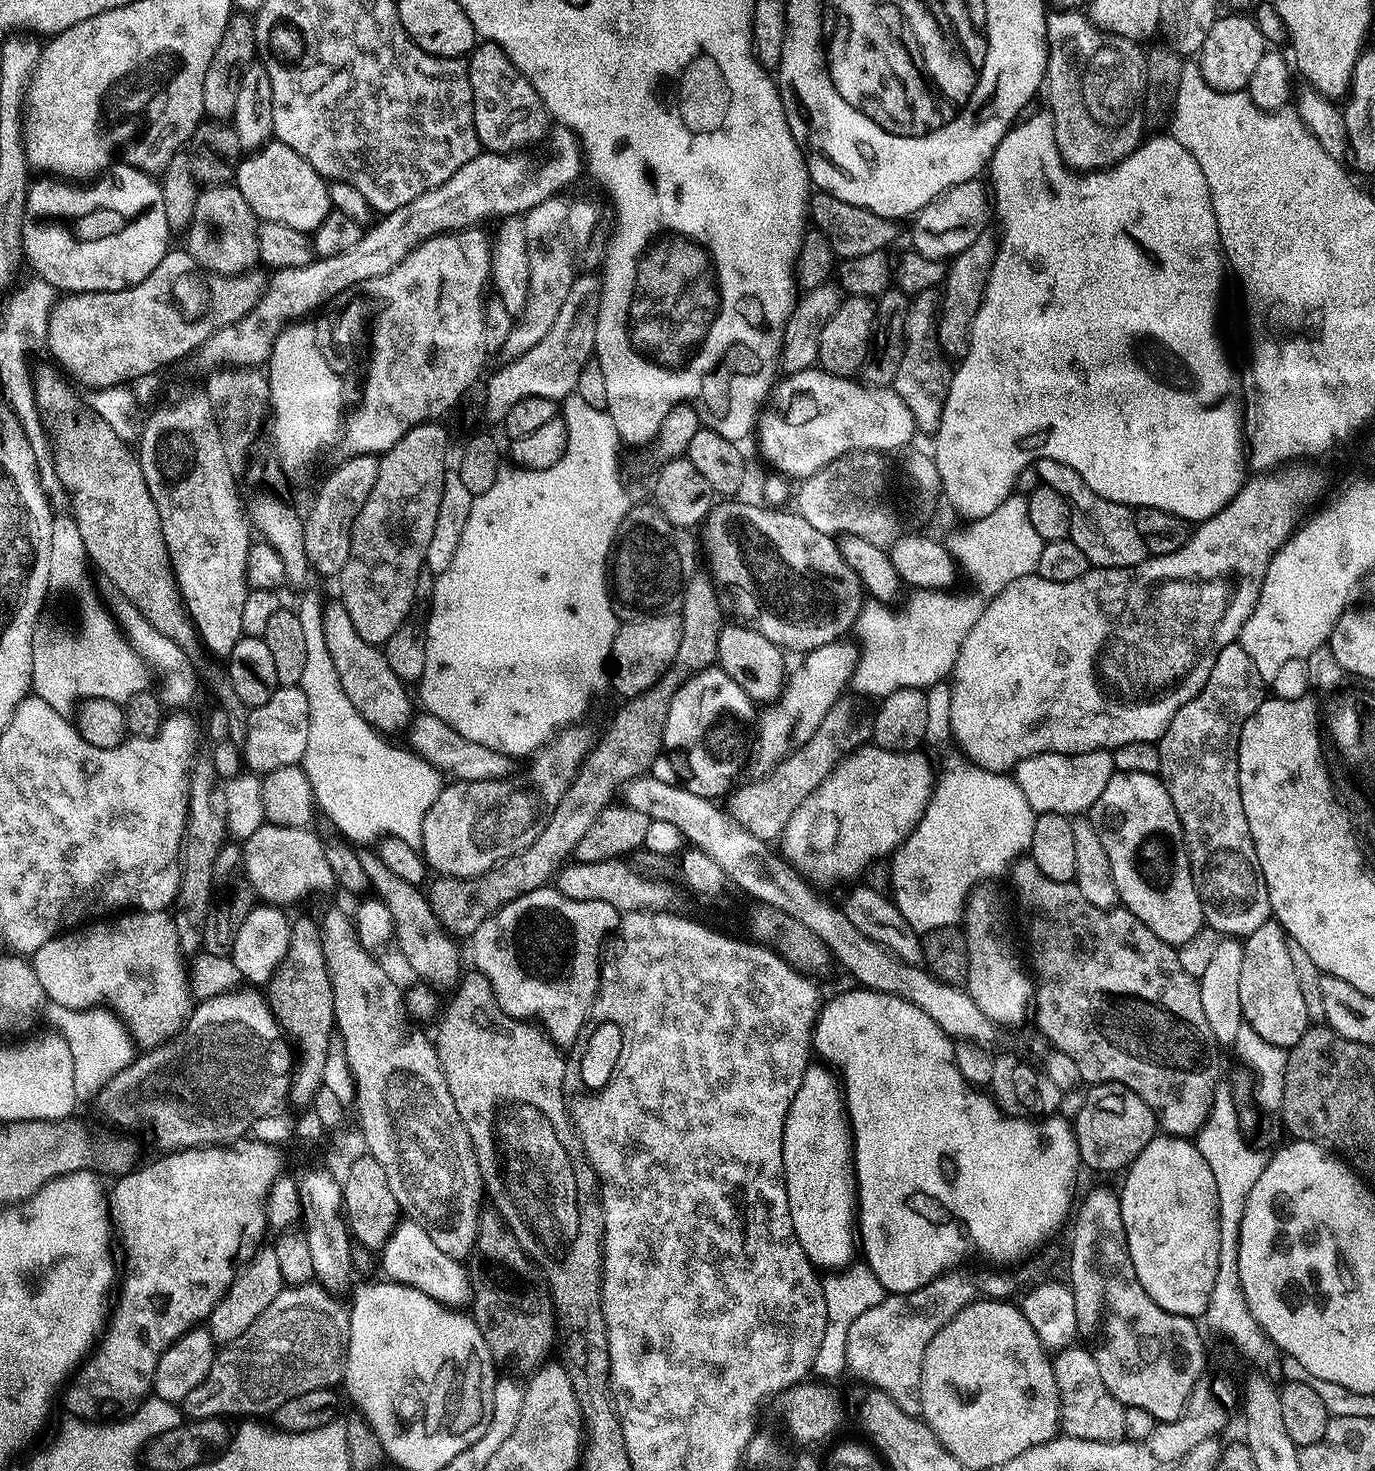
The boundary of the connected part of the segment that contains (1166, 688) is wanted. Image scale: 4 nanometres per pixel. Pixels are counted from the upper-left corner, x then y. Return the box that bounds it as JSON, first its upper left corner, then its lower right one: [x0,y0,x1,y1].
[950,478,1289,773]

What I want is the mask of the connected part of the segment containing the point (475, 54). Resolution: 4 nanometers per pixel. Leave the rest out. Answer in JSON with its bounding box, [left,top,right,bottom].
[466,42,550,152]

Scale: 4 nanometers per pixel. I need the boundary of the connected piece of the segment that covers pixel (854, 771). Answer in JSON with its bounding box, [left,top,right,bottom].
[782,746,930,876]

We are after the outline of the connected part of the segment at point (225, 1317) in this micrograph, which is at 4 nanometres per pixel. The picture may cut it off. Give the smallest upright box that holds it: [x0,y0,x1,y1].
[206,1247,285,1346]

